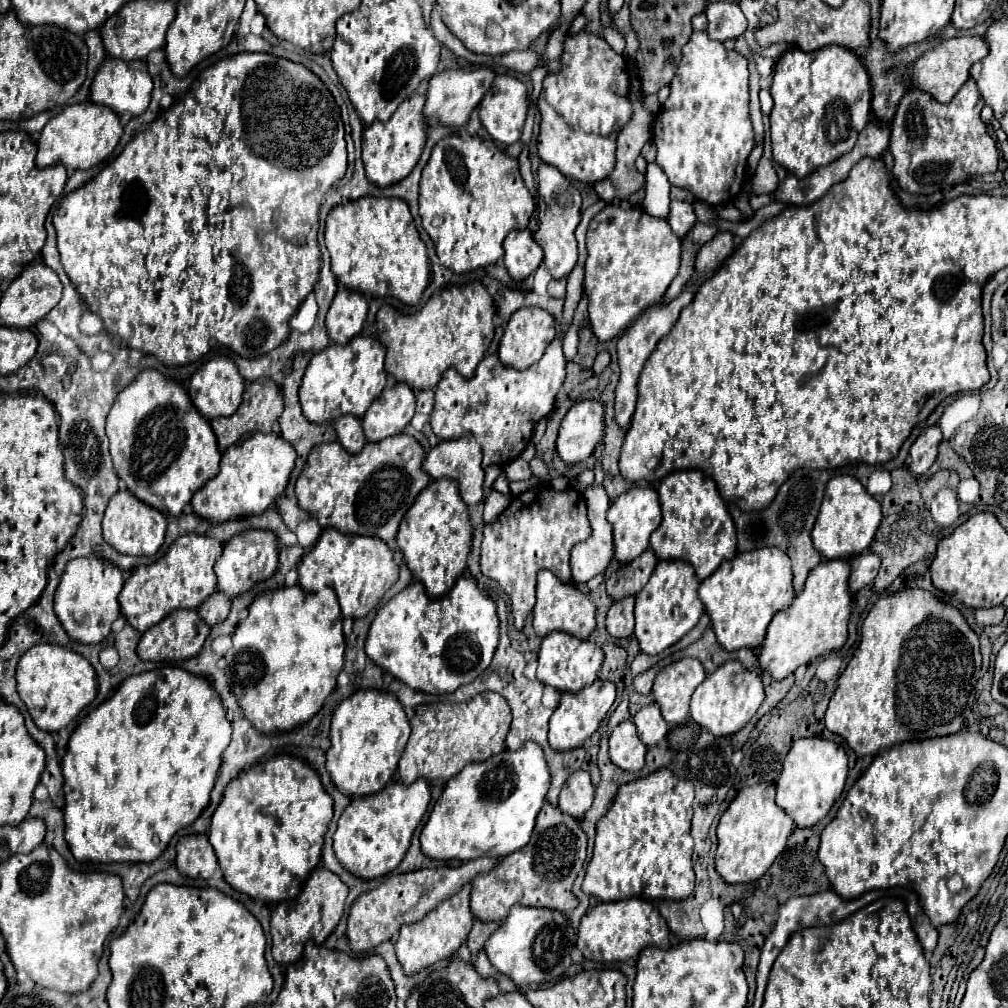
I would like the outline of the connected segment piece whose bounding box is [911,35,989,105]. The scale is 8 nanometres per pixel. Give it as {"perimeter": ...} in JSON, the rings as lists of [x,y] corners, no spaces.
{"perimeter":[[[979,35],[941,41],[937,47],[925,51],[917,59],[917,63],[913,67],[913,73],[911,73],[911,85],[927,91],[935,101],[947,105],[957,95],[961,85],[969,79],[971,65],[975,65],[977,61],[985,59],[987,53],[989,53],[989,45],[987,45],[985,37],[979,37]]]}

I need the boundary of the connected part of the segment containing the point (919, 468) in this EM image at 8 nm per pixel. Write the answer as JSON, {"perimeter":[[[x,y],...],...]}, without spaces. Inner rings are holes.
{"perimeter":[[[931,425],[923,429],[923,433],[917,437],[917,441],[911,445],[909,451],[909,469],[913,475],[923,475],[937,459],[937,447],[943,441],[943,433],[939,425]]]}

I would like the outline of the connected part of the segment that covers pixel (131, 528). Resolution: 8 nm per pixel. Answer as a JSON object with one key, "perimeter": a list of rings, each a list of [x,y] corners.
{"perimeter":[[[123,489],[111,497],[105,509],[103,539],[119,553],[125,553],[125,555],[153,555],[163,545],[165,527],[167,527],[167,521],[161,511],[139,501],[129,489]]]}

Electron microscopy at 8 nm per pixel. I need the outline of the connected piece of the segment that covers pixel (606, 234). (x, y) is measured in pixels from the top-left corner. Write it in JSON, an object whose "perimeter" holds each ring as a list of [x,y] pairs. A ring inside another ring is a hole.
{"perimeter":[[[607,205],[599,211],[587,229],[587,263],[585,263],[585,291],[589,295],[589,325],[599,341],[617,337],[635,317],[647,307],[661,301],[669,283],[679,269],[679,247],[681,239],[669,229],[667,221],[649,215],[641,207],[621,209],[619,205]]]}

